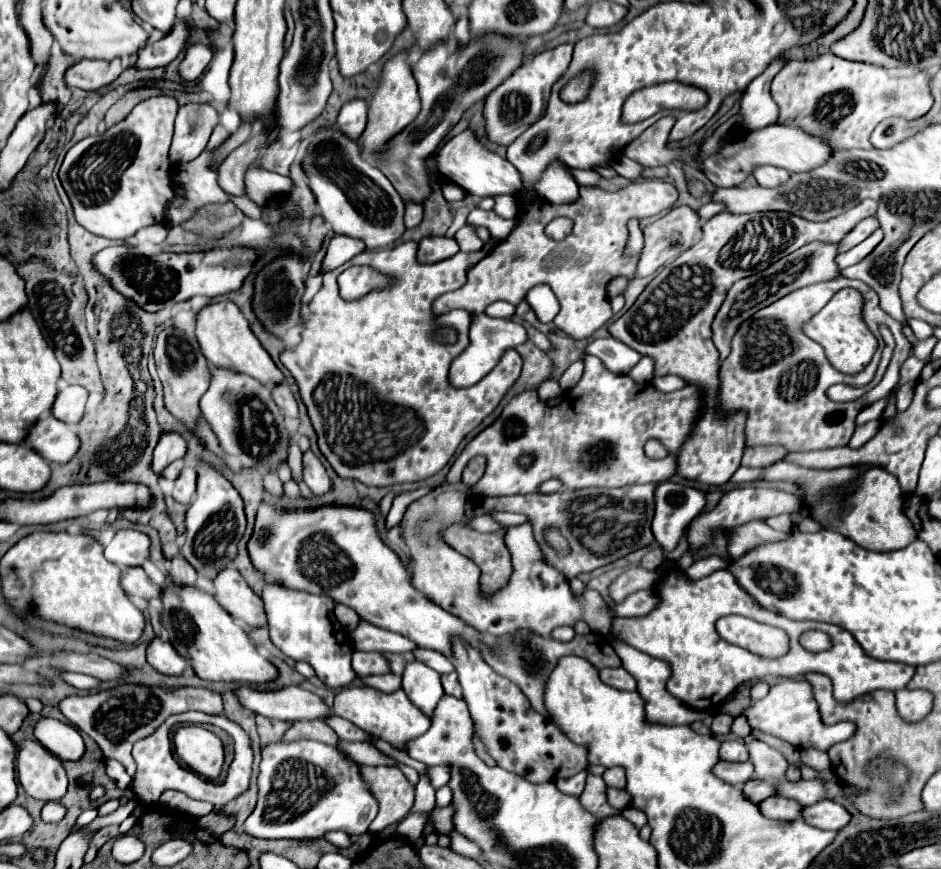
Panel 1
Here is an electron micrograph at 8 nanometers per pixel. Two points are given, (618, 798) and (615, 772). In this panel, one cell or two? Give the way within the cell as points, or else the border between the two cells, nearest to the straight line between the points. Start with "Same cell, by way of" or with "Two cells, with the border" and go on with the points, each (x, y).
Two cells, with the border (607, 787), (617, 787), (618, 789), (625, 789)

